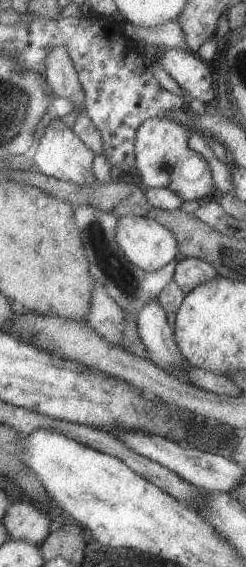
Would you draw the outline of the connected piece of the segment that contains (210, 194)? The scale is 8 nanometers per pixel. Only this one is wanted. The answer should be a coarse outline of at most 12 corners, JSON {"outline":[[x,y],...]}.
{"outline":[[166,117],[136,131],[144,188],[185,202],[218,197],[190,131]]}

